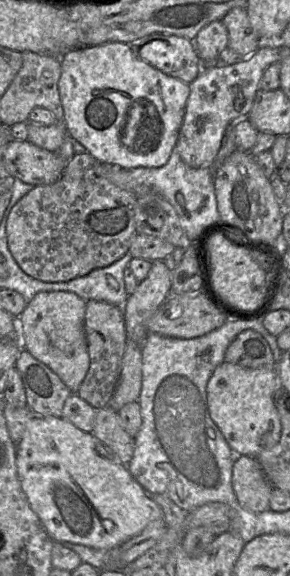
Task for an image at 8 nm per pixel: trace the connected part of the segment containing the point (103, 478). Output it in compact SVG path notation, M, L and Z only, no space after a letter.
M34 415L16 448L16 469L31 509L54 541L109 550L138 535L150 522L163 518L163 512L125 465L112 463L97 453L97 441L62 416Z

